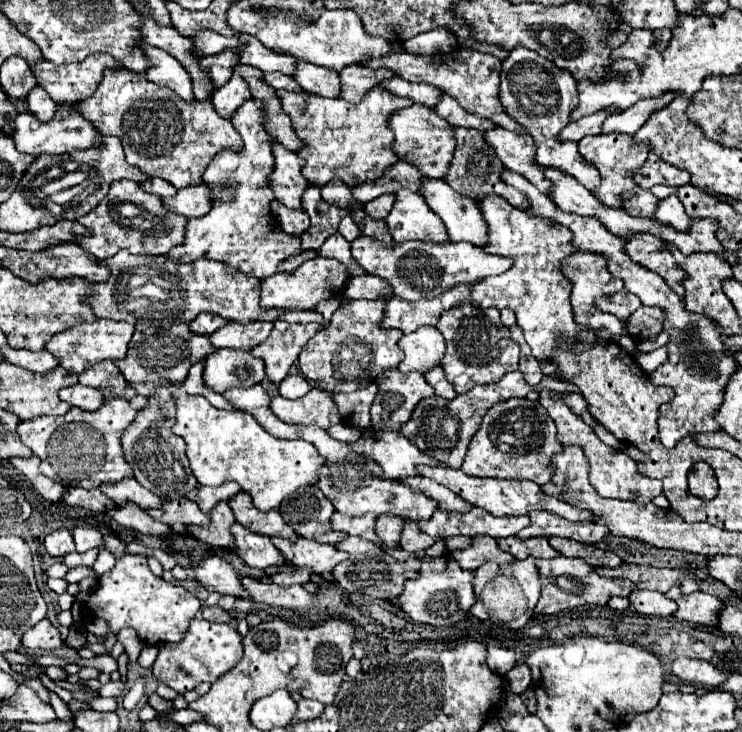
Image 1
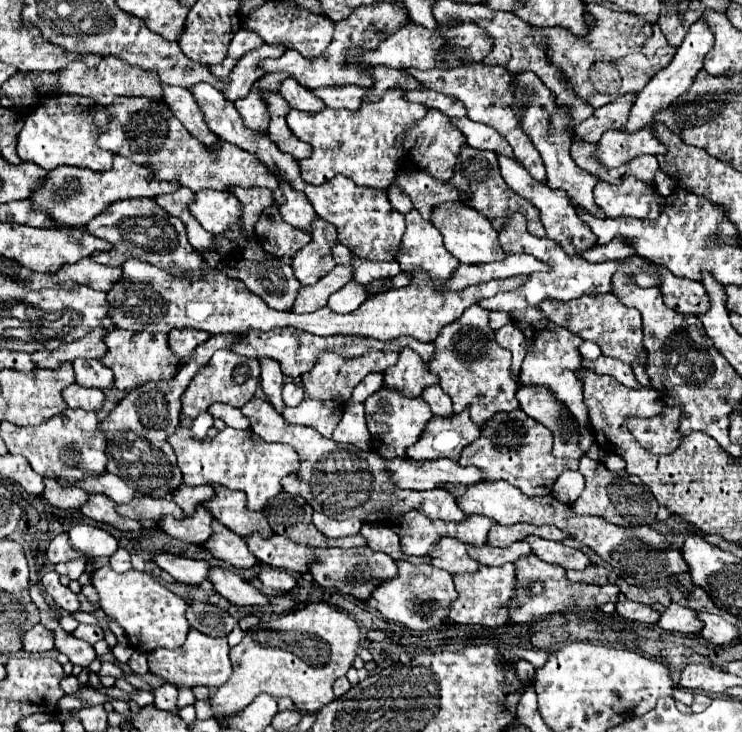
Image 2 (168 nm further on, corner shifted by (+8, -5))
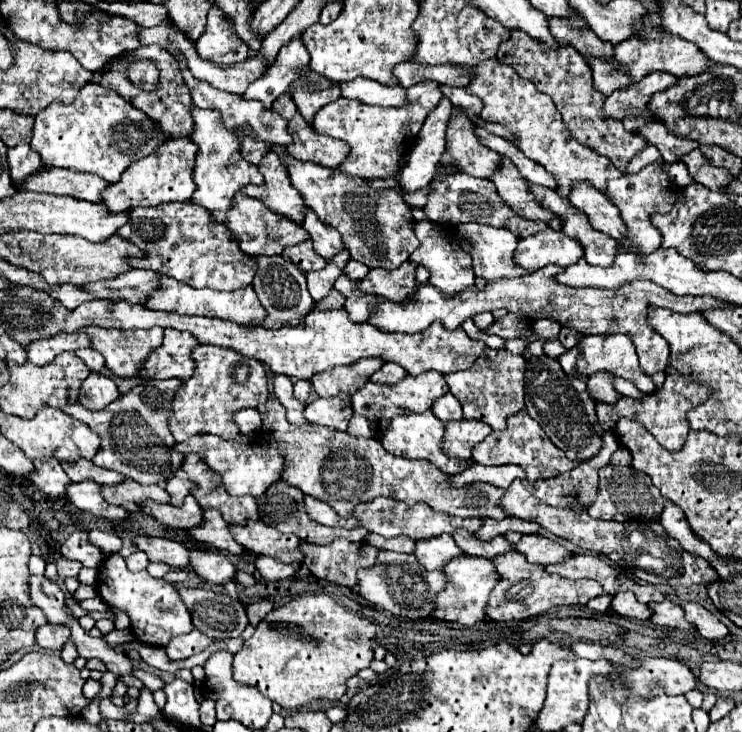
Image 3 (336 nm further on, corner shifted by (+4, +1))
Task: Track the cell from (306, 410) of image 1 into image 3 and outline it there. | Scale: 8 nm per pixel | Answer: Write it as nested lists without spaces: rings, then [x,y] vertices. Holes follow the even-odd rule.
[[[340,397],[314,399],[304,409],[304,415],[310,423],[332,427],[336,431],[346,431],[352,413],[354,411],[350,409],[350,401],[344,401]]]

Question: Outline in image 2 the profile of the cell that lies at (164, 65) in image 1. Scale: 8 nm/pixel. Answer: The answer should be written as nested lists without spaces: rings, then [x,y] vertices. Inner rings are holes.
[[[162,85],[162,89],[164,89],[164,101],[168,103],[168,107],[172,107],[174,115],[184,123],[184,127],[188,127],[188,131],[192,131],[192,135],[196,135],[198,139],[204,139],[204,143],[212,143],[216,135],[208,131],[204,117],[196,107],[196,99],[192,99],[192,93],[184,87]]]

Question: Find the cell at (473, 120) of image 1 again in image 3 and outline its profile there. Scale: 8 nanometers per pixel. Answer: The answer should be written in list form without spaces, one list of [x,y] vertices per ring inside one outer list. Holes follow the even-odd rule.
[[[476,127],[476,135],[480,137],[480,143],[482,145],[486,145],[488,149],[492,149],[492,151],[508,157],[520,169],[520,173],[528,181],[532,181],[536,185],[542,185],[542,187],[548,187],[548,189],[556,189],[556,185],[558,185],[556,179],[542,165],[530,161],[516,145],[512,145],[510,141],[504,141],[502,137],[496,137],[496,135],[488,133],[486,129],[480,129],[480,127]]]

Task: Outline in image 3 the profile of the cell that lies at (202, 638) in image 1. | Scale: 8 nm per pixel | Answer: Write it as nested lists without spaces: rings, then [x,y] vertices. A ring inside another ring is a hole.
[[[192,629],[190,633],[186,635],[178,635],[178,637],[172,637],[172,641],[164,647],[166,655],[174,661],[180,661],[180,659],[188,659],[196,653],[200,653],[202,649],[206,649],[208,645],[212,645],[212,639],[202,635],[198,629]]]

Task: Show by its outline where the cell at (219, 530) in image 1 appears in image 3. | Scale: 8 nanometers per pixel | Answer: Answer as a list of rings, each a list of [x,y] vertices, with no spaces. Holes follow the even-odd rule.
[[[188,495],[184,499],[182,505],[174,507],[174,505],[162,505],[156,501],[144,501],[142,509],[154,517],[158,523],[172,527],[172,529],[192,529],[194,525],[198,525],[202,521],[202,507],[196,503],[196,499],[192,495]]]

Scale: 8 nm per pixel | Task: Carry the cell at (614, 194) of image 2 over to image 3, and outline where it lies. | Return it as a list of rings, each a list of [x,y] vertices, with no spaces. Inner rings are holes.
[[[652,163],[644,167],[636,175],[624,175],[620,179],[614,179],[608,183],[608,197],[612,203],[618,205],[624,223],[628,225],[628,245],[632,245],[640,253],[652,253],[660,247],[662,235],[658,229],[650,223],[650,217],[654,213],[665,214],[670,212],[672,205],[678,199],[678,185],[670,181],[668,167],[664,163]]]

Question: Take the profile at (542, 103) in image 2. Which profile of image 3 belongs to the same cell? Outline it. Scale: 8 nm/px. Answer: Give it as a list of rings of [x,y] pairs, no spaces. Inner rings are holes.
[[[580,185],[580,189],[572,189],[570,203],[586,213],[592,227],[616,239],[618,245],[626,243],[628,227],[622,221],[618,207],[604,193],[592,189],[592,185]]]

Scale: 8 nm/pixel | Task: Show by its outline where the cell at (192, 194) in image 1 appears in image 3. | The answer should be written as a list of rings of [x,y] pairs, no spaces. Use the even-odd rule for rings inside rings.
[[[240,193],[240,197],[236,197],[232,209],[212,213],[212,217],[232,231],[232,235],[236,237],[240,249],[248,255],[280,255],[282,249],[286,249],[290,245],[298,245],[298,243],[310,239],[308,233],[304,233],[302,227],[296,227],[292,221],[272,213],[258,199],[252,199],[252,197],[242,195],[242,193]]]

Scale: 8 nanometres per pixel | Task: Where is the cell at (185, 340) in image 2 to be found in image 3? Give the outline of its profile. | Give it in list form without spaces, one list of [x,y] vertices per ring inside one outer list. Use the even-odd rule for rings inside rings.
[[[164,329],[162,345],[150,351],[146,361],[138,369],[138,375],[142,379],[174,379],[176,377],[180,381],[188,381],[196,367],[190,357],[196,345],[198,341],[190,333]]]

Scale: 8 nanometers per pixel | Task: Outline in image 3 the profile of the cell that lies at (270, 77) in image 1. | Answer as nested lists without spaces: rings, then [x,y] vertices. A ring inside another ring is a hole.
[[[334,85],[332,89],[322,89],[322,91],[310,91],[308,87],[304,87],[304,89],[298,89],[292,99],[294,99],[300,115],[306,119],[306,123],[312,123],[316,113],[324,105],[340,99],[340,87]]]

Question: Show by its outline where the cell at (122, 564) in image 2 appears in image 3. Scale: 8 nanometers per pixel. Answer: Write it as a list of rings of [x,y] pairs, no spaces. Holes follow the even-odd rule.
[[[136,551],[136,553],[132,553],[130,557],[126,557],[126,565],[128,565],[130,571],[144,571],[148,563],[150,563],[150,561],[148,561],[146,553],[142,553],[142,551]]]

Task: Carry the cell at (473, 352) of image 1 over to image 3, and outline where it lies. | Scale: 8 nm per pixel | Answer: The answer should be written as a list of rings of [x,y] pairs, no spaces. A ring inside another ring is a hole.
[[[486,349],[472,369],[448,373],[446,383],[450,393],[460,401],[464,419],[476,419],[490,425],[494,431],[502,431],[506,427],[506,417],[524,409],[524,365],[520,355]]]

